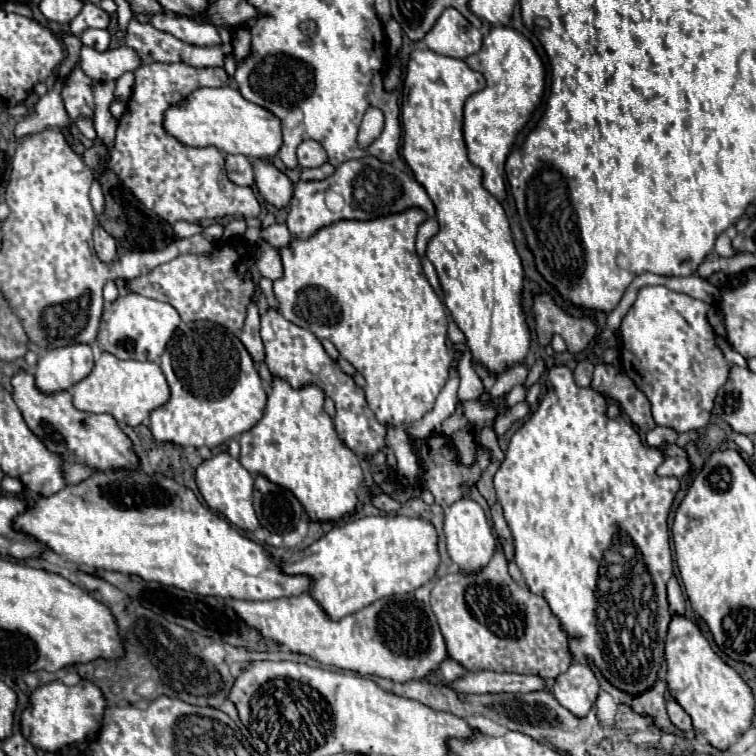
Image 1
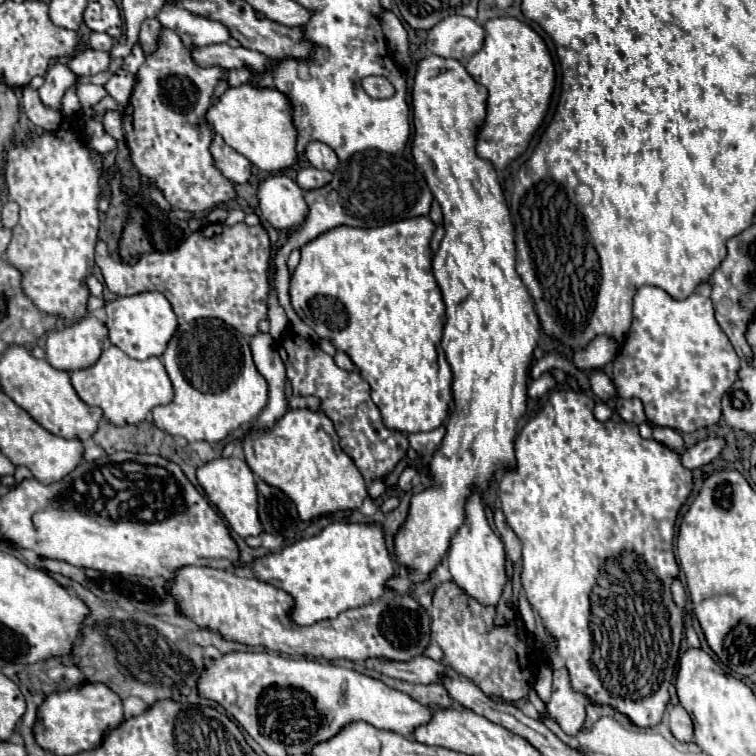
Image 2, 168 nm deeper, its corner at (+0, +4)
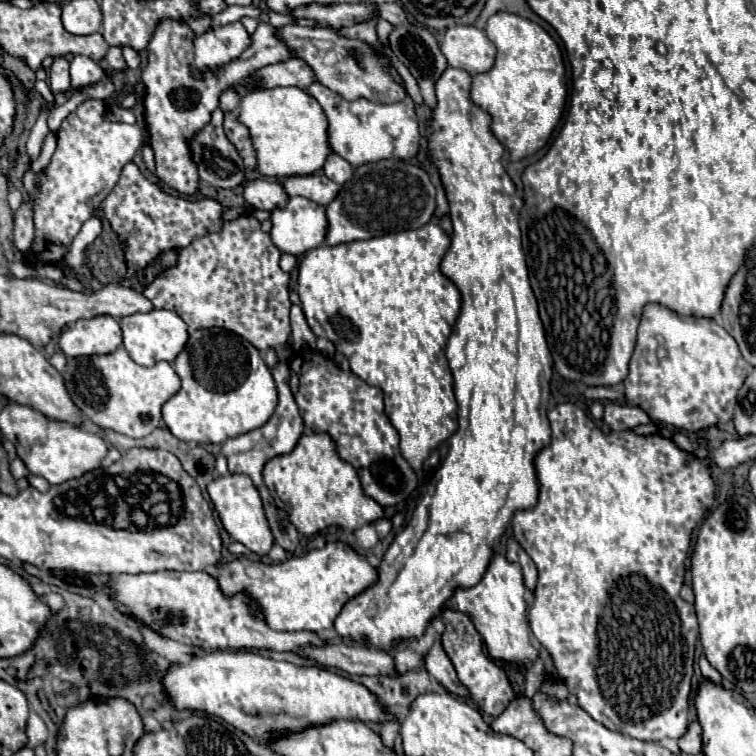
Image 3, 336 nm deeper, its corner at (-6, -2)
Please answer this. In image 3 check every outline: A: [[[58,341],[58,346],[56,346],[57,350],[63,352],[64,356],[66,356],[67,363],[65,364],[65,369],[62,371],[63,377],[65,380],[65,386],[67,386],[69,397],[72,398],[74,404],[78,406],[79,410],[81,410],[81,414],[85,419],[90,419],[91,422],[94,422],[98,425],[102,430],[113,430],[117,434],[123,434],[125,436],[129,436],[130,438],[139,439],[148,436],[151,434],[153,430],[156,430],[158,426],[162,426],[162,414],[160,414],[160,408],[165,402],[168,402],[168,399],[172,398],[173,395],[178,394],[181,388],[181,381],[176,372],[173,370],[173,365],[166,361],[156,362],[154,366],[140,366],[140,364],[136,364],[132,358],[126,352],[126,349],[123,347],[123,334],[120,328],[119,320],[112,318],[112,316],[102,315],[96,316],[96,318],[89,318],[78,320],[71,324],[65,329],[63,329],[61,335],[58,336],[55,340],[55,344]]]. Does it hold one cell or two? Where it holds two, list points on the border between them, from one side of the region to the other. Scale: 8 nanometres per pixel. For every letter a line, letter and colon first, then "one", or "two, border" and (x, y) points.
A: two, border (122, 345), (109, 353), (82, 355), (67, 359)

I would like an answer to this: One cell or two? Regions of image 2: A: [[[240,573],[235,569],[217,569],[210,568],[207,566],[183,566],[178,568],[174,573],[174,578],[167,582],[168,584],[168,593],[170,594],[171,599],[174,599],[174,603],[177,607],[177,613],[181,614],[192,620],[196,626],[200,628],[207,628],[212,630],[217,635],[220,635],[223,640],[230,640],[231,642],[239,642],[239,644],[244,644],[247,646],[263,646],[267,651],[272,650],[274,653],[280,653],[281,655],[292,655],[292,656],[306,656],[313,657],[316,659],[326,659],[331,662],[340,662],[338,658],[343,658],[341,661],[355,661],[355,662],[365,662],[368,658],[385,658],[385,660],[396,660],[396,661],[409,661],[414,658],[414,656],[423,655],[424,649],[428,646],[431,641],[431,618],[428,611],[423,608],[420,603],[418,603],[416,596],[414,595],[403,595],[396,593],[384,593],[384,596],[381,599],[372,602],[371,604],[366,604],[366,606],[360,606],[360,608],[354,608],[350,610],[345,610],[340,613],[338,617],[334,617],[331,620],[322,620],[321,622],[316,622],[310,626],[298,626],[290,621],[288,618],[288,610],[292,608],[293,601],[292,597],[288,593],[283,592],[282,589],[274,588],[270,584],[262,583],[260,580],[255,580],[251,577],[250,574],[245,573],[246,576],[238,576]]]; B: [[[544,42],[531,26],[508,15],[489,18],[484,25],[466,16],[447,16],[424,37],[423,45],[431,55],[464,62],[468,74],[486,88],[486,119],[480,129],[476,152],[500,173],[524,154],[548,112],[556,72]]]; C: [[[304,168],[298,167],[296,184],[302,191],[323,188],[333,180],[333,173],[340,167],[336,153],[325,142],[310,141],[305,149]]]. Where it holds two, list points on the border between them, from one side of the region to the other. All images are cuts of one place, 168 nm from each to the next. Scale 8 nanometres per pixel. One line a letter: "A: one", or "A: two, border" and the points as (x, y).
A: one
B: two, border (483, 25), (484, 40), (482, 46), (463, 61)
C: two, border (305, 163), (319, 169), (332, 173)

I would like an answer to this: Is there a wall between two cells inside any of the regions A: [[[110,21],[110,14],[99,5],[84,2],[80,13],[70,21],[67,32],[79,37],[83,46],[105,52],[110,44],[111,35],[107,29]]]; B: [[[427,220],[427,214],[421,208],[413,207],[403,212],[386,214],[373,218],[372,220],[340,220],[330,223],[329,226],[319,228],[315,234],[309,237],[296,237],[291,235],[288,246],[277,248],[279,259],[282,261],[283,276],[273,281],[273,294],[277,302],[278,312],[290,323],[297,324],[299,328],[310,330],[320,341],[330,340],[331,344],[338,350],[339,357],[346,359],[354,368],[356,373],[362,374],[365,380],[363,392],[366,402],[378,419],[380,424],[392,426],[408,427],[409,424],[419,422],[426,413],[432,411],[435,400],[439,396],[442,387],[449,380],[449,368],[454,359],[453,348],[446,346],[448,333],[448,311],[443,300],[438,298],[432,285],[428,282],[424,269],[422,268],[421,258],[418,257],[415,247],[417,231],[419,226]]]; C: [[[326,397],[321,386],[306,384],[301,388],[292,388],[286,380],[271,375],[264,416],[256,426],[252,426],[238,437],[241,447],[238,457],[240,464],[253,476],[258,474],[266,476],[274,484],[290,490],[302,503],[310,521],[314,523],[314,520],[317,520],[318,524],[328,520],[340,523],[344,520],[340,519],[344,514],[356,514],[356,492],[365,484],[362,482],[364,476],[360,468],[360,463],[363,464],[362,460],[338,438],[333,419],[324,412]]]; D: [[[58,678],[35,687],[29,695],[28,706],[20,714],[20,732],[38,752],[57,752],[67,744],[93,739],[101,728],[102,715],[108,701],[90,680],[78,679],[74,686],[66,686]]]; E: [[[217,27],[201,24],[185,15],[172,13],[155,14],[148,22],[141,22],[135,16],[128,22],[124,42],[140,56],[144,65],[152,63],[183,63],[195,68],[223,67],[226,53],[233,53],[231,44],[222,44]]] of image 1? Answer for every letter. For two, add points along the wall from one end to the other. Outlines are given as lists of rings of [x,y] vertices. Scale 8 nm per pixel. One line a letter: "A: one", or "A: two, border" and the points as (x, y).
A: two, border (106, 29), (88, 27), (78, 36)
B: one
C: one
D: one
E: two, border (149, 20), (157, 29), (171, 33), (192, 45), (212, 46), (218, 45), (220, 42)

